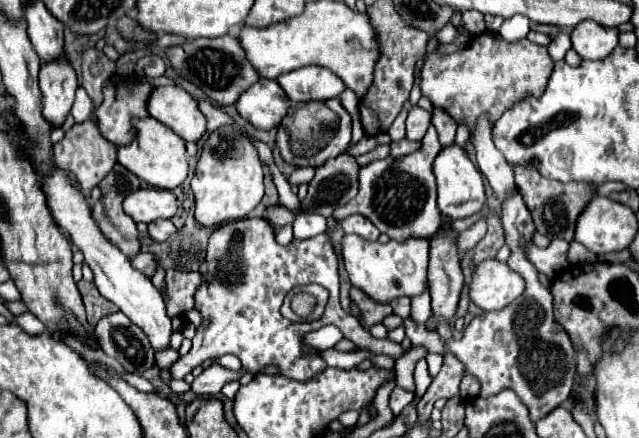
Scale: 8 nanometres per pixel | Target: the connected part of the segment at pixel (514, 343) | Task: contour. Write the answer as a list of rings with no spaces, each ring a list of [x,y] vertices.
[[[514,188],[502,202],[502,222],[506,230],[506,244],[512,248],[512,256],[508,258],[508,266],[516,270],[526,280],[524,294],[514,300],[510,306],[498,312],[484,312],[476,316],[464,336],[460,340],[442,340],[436,332],[428,332],[422,324],[414,324],[412,318],[404,320],[406,336],[412,342],[412,348],[424,346],[428,354],[452,352],[464,366],[466,374],[472,374],[480,380],[484,396],[494,396],[502,390],[514,390],[518,398],[530,410],[532,422],[538,422],[562,402],[568,400],[574,378],[576,378],[576,352],[572,348],[566,332],[554,322],[552,314],[552,294],[538,280],[538,270],[526,260],[520,244],[532,238],[534,222],[530,212]]]

